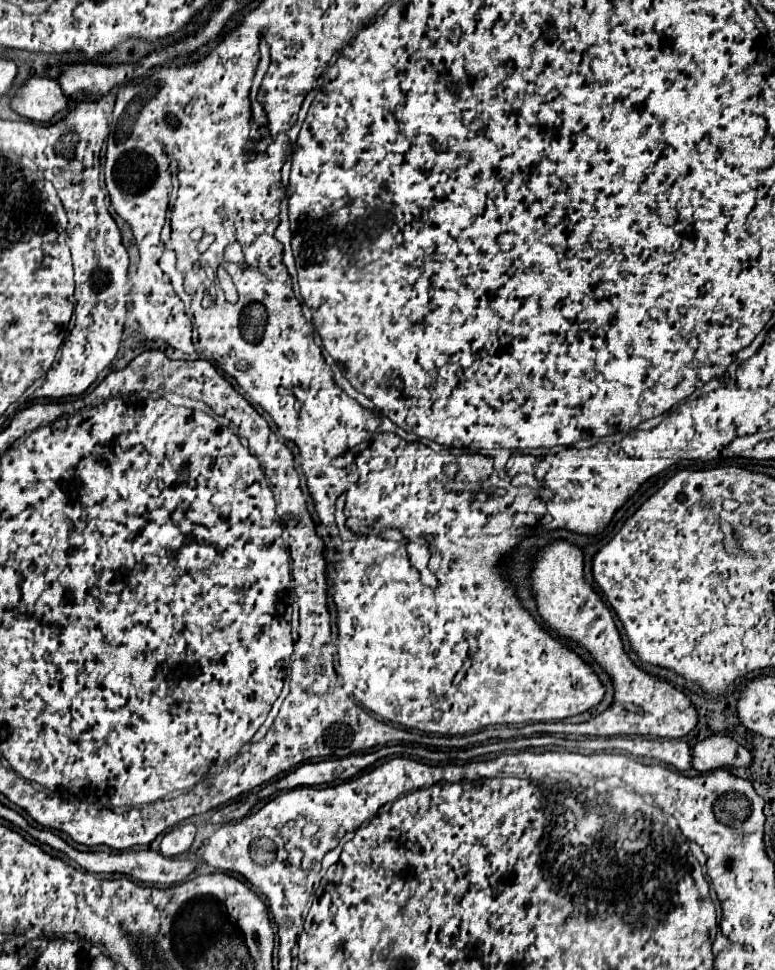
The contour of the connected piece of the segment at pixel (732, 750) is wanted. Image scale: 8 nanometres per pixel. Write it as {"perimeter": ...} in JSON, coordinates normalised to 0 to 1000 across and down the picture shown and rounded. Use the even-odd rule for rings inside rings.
{"perimeter":[[[917,758],[902,764],[894,770],[894,782],[897,782],[897,793],[907,797],[930,791],[943,791],[943,793],[966,791],[972,787],[972,778],[961,770],[956,770],[943,760],[928,760],[928,758]]]}

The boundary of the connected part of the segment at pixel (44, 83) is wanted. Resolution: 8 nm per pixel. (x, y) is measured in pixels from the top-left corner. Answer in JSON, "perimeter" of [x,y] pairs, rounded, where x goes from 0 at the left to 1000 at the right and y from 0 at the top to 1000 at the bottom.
{"perimeter":[[[40,79],[17,100],[14,110],[43,125],[66,125],[89,112],[89,100],[79,88],[61,79]]]}

